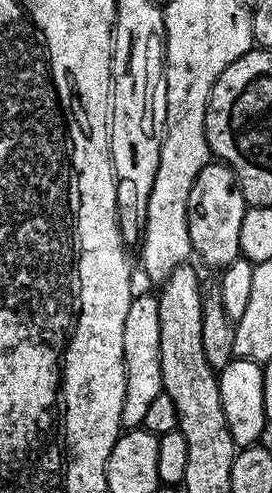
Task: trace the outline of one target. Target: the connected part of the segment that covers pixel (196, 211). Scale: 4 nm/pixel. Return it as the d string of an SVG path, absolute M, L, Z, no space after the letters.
M221 162L205 164L192 182L192 194L188 194L188 238L193 255L210 268L228 267L240 256L240 226L247 207L234 171Z

